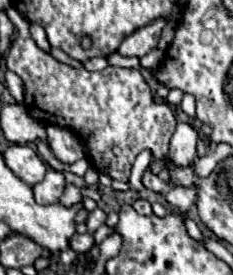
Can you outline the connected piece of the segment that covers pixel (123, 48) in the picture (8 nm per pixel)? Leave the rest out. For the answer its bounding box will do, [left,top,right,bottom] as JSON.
[119,18,165,58]

